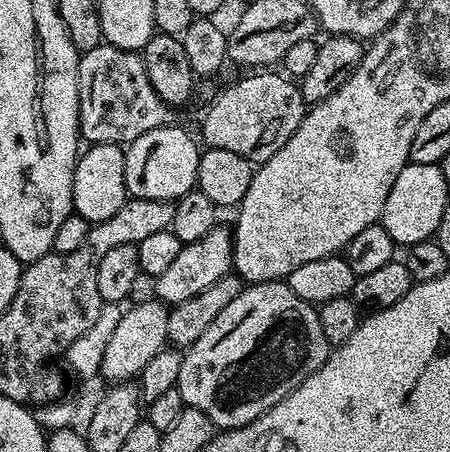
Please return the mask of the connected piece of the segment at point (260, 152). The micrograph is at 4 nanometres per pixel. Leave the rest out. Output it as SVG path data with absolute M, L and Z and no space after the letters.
M252 72L249 78L240 78L232 82L212 103L204 114L204 142L208 148L226 148L226 152L234 152L247 158L253 164L270 160L294 136L294 132L302 124L306 113L306 103L300 94L300 87L291 77L277 72Z

